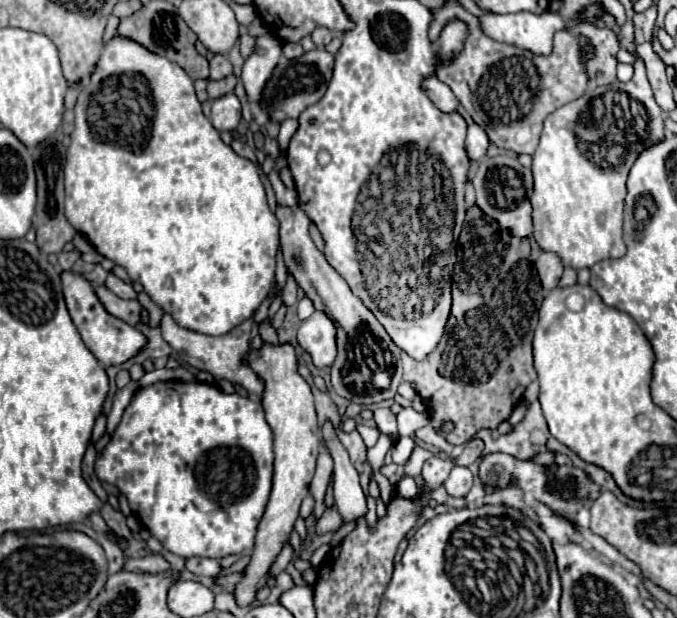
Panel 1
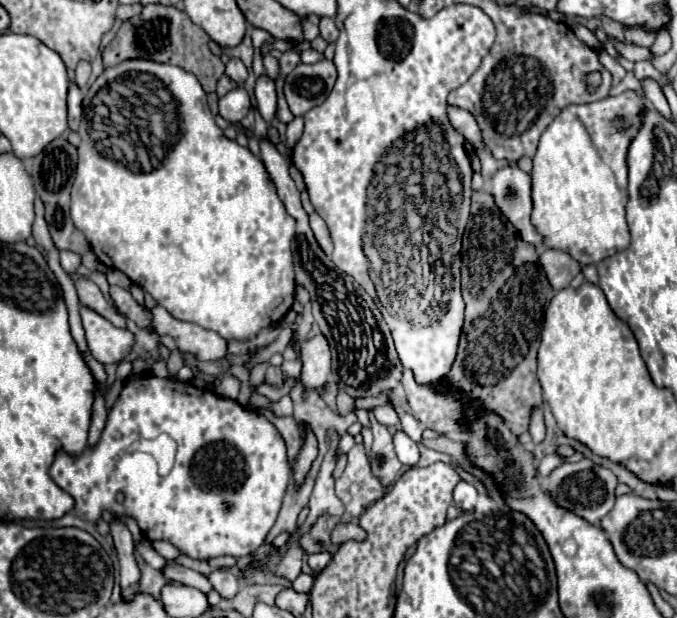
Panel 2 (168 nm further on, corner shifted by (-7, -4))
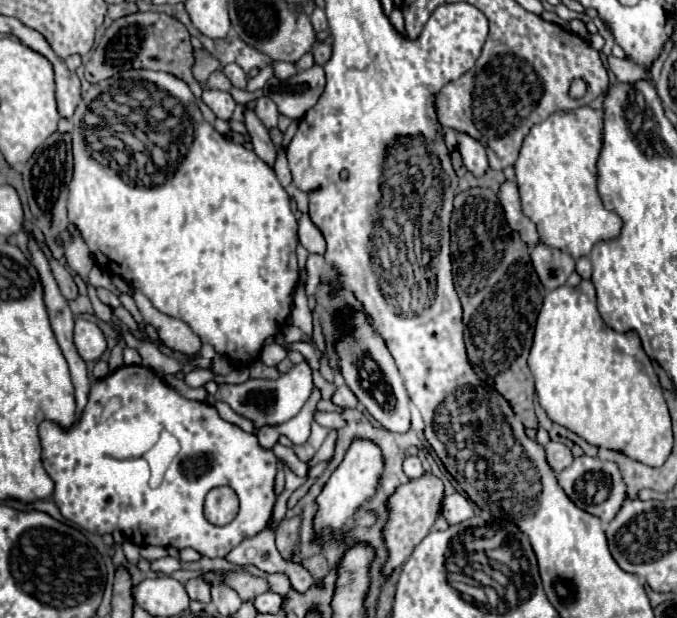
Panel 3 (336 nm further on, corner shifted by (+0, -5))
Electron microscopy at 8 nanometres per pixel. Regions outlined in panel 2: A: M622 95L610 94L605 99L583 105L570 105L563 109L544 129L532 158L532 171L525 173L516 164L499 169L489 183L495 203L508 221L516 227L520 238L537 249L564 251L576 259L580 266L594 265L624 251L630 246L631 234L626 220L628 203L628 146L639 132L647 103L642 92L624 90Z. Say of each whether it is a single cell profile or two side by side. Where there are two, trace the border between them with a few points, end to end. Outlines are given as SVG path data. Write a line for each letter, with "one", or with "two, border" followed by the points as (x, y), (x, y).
A: two, border (529, 174), (532, 205), (530, 222), (541, 236), (543, 246)

